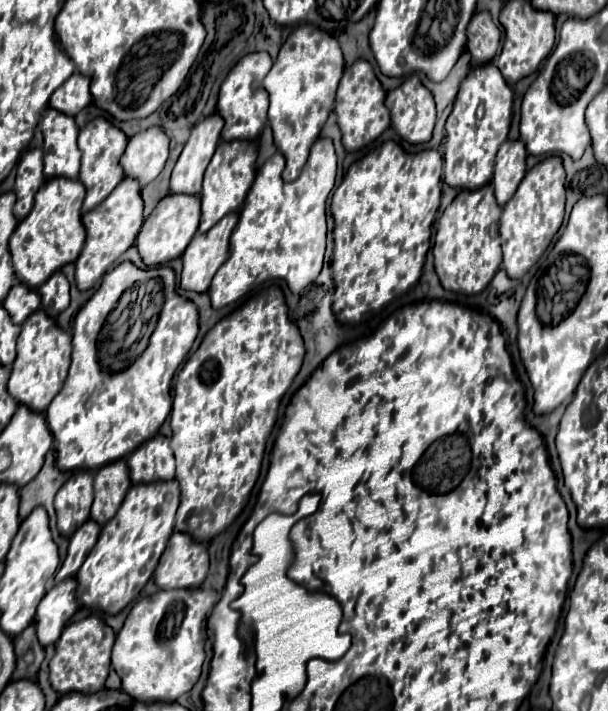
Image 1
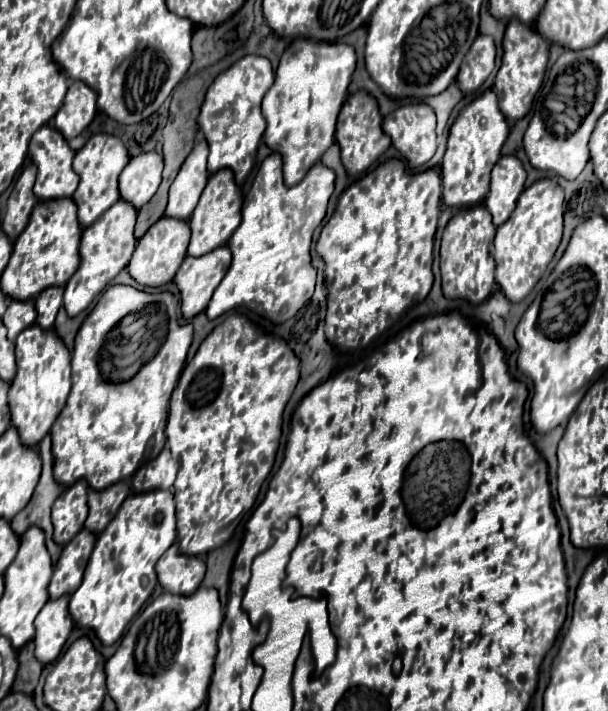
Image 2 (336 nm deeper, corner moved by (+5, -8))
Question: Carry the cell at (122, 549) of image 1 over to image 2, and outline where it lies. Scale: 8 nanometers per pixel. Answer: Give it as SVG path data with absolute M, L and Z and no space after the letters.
M170 491L132 493L120 505L116 517L98 535L90 555L90 569L84 569L84 581L70 597L70 615L80 627L96 631L104 645L116 643L132 617L142 609L156 585L154 565L176 540L176 504Z

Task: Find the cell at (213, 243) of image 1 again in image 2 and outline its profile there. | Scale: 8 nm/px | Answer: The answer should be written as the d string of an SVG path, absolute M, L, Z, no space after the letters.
M222 245L220 249L214 249L212 253L206 253L204 257L186 257L180 265L174 283L180 291L180 303L182 303L182 315L184 319L190 319L198 313L202 313L226 275L230 267L230 249Z

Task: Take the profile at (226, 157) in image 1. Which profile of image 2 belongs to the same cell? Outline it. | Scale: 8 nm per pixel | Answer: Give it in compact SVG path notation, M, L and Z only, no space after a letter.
M220 169L210 175L208 185L202 191L200 203L196 205L192 217L190 217L190 227L192 227L192 239L188 245L188 255L200 257L220 245L226 245L236 227L240 225L240 211L242 211L242 193L234 181L234 175L230 169Z

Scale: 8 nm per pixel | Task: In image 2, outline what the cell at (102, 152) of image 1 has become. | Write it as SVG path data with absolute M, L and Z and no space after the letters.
M106 133L92 135L86 141L86 145L80 151L76 151L74 171L80 175L80 185L72 199L78 205L78 221L82 227L92 225L110 205L114 205L120 199L118 175L126 167L128 161L130 161L130 155L128 155L124 143L118 137L106 135Z

